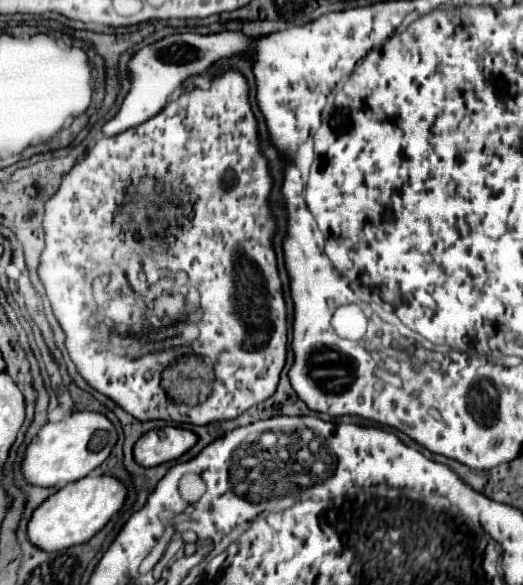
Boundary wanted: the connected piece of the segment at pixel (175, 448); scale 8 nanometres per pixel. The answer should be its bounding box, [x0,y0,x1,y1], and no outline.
[133,426,197,468]

